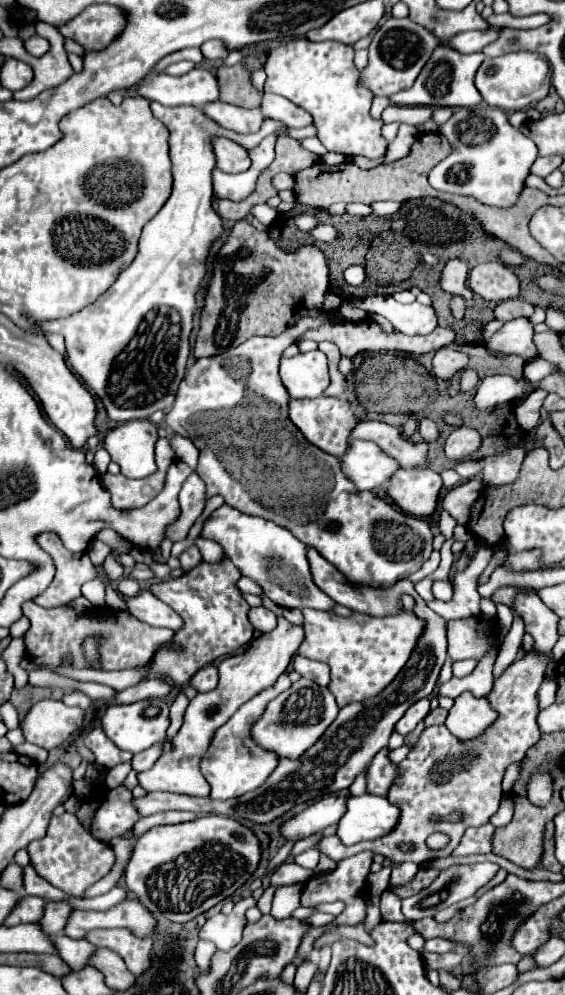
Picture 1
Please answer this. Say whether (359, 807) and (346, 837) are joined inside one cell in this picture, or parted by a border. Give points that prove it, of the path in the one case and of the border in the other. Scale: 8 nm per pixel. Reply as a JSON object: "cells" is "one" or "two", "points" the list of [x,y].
{"cells":"one","points":[[356,822]]}

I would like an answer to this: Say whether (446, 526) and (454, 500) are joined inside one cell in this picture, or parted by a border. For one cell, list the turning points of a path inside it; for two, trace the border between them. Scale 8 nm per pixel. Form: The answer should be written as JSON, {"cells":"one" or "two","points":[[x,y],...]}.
{"cells":"two","points":[[444,509],[447,509],[448,513],[450,513],[450,515],[452,515],[452,517],[456,519],[458,525]]}

